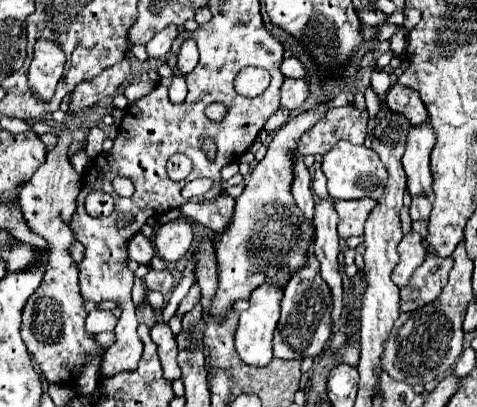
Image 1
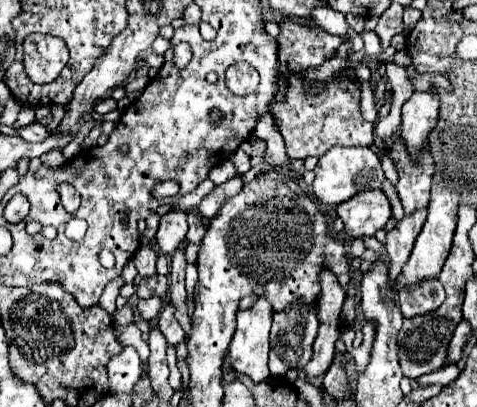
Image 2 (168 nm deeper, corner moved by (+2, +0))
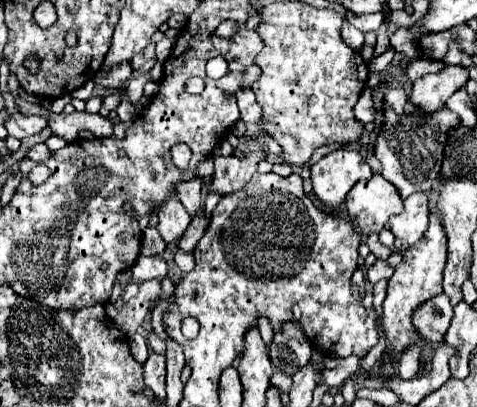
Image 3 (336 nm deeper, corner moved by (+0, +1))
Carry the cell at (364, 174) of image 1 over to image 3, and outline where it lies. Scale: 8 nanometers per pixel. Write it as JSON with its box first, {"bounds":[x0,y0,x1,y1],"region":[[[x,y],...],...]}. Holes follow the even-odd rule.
{"bounds":[311,149,373,205],"region":[[[335,149],[311,165],[313,193],[325,205],[341,205],[351,187],[373,175],[365,157],[357,151]]]}

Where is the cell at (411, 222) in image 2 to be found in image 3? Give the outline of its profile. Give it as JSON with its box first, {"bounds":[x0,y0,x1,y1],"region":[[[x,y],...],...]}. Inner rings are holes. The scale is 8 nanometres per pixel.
{"bounds":[389,193,429,245],"region":[[[413,193],[405,199],[405,209],[399,215],[389,219],[391,233],[401,239],[403,245],[415,245],[427,229],[429,223],[429,205],[427,193]]]}

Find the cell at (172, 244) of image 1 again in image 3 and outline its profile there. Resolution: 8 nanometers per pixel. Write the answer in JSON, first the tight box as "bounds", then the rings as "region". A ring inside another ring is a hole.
{"bounds":[157,199,191,243],"region":[[[169,199],[169,201],[165,201],[165,205],[159,205],[157,217],[159,217],[157,231],[161,233],[161,237],[167,243],[175,243],[185,233],[187,225],[191,223],[189,213],[177,199]]]}

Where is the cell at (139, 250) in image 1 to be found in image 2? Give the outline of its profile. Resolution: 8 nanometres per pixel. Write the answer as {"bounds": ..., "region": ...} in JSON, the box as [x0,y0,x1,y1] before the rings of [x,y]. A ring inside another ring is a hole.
{"bounds":[135,246,157,276],"region":[[[141,246],[135,252],[135,268],[141,276],[153,276],[155,274],[155,260],[157,260],[157,252],[151,246]]]}

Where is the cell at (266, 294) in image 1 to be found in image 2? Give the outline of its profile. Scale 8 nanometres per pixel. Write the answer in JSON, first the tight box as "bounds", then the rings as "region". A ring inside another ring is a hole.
{"bounds":[229,298,273,382],"region":[[[257,298],[249,310],[237,312],[237,330],[229,346],[229,360],[237,372],[247,374],[255,382],[269,376],[267,356],[271,320],[273,310],[265,298]]]}

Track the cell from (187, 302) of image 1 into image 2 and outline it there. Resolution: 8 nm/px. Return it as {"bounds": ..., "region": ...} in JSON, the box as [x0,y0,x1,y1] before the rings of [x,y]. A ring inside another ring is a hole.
{"bounds":[159,304,185,346],"region":[[[167,304],[159,316],[159,330],[163,332],[163,336],[167,338],[167,342],[171,346],[177,346],[181,340],[185,340],[185,332],[181,328],[181,324],[175,318],[175,306]]]}

